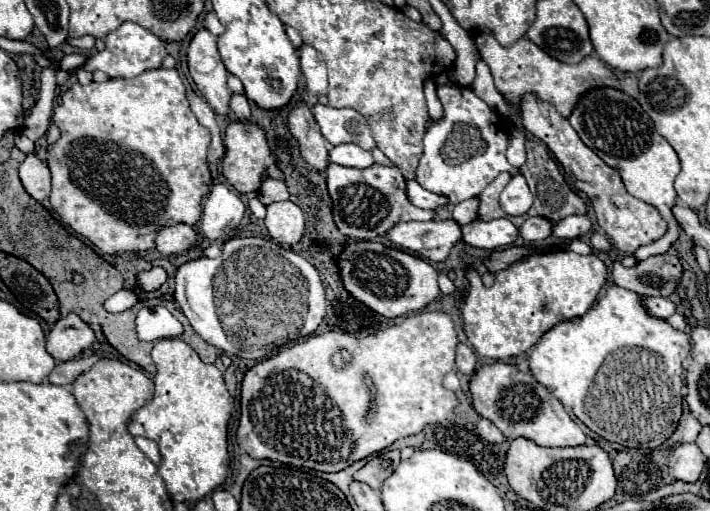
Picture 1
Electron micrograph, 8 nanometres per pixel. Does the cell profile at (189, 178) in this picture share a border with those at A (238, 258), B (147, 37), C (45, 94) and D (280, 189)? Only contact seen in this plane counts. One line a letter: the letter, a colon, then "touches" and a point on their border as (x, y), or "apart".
A: apart
B: touches (135, 76)
C: touches (52, 112)
D: apart

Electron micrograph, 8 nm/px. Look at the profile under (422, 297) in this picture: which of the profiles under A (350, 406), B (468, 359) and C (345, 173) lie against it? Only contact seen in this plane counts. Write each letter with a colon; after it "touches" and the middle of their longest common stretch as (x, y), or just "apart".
A: touches (410, 314)
B: apart
C: touches (361, 240)

